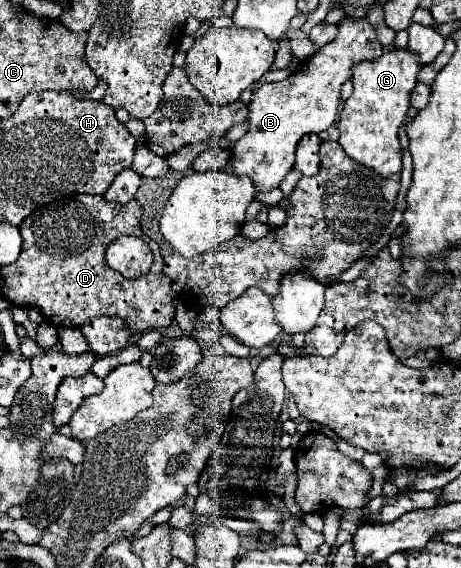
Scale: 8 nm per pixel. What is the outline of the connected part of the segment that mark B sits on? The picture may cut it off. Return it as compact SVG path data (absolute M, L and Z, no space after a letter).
M345 17L337 27L339 27L337 39L323 45L309 59L309 63L299 65L285 81L261 85L261 89L255 91L253 97L251 97L251 103L249 103L249 131L231 149L231 161L233 161L233 173L251 177L257 191L271 191L271 189L279 187L281 179L293 169L295 147L305 133L321 133L321 131L327 131L335 123L339 101L341 101L341 85L347 79L351 79L351 67L359 61L377 59L383 53L383 47L379 45L379 41L375 37L375 31L373 31L371 23L367 21L367 17L363 17L363 19Z

